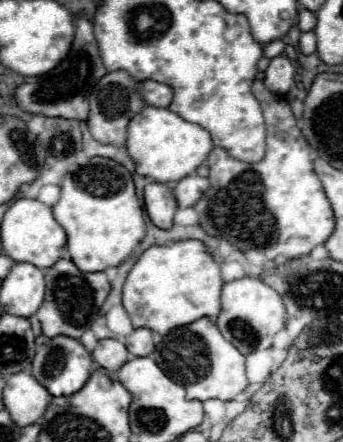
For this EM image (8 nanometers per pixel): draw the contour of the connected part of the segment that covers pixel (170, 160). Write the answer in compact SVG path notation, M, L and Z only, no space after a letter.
M145 107L133 121L129 121L127 133L127 153L137 165L141 177L151 177L153 181L181 181L183 177L195 173L195 169L207 159L213 149L211 135L195 123L181 119L177 113L159 107Z

